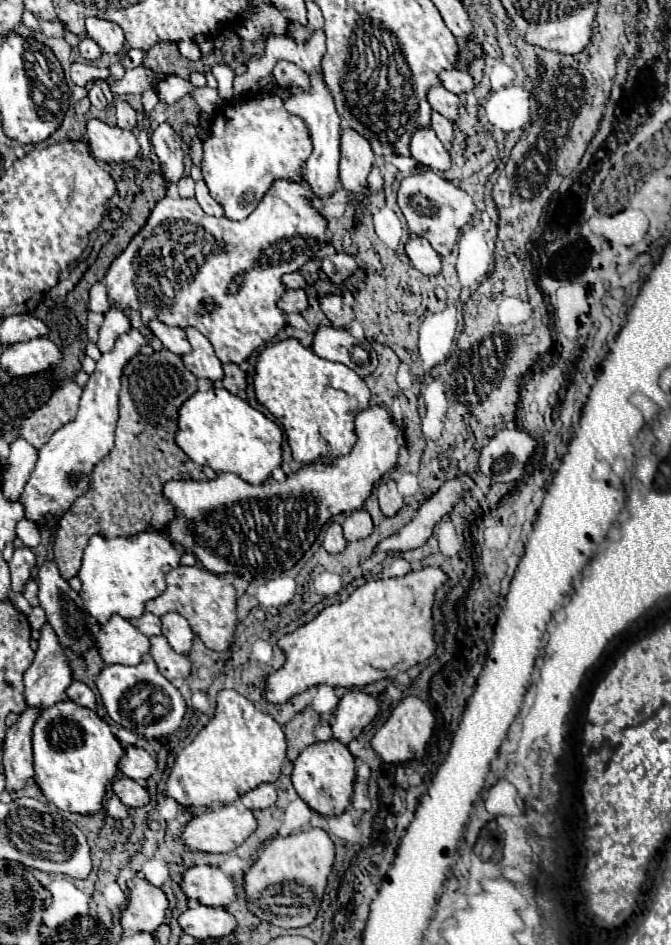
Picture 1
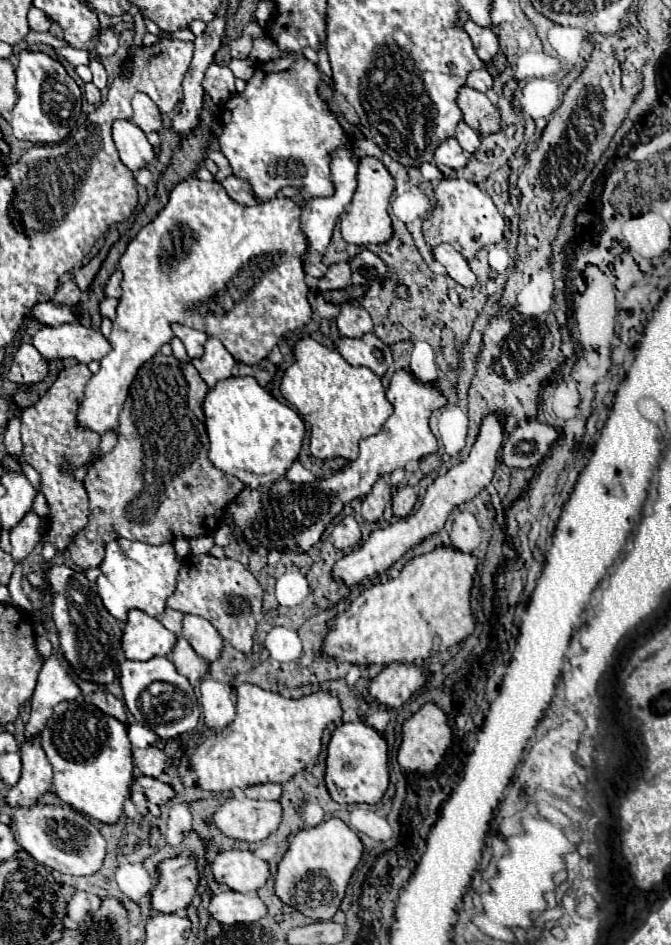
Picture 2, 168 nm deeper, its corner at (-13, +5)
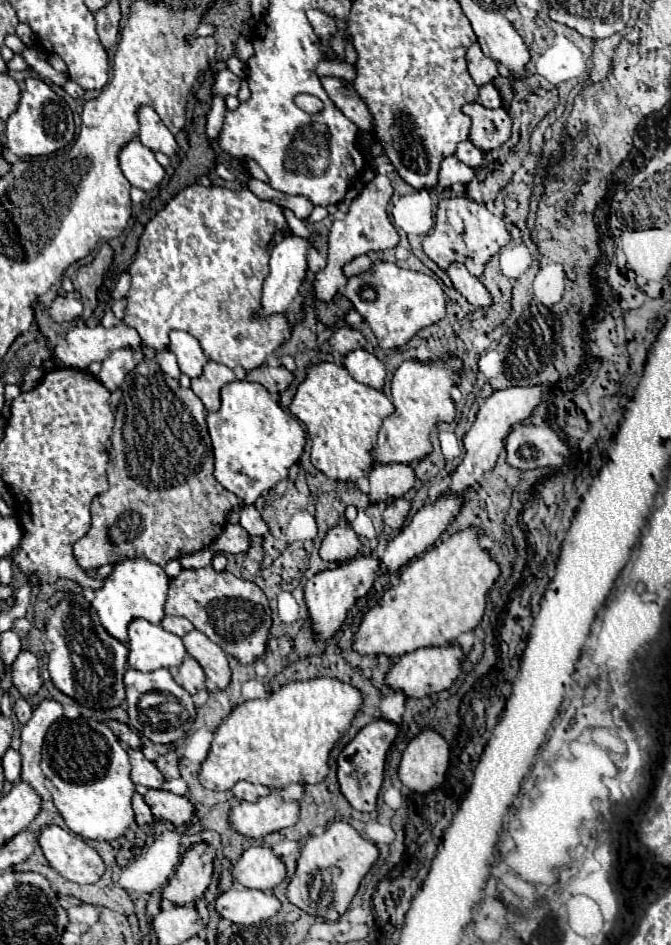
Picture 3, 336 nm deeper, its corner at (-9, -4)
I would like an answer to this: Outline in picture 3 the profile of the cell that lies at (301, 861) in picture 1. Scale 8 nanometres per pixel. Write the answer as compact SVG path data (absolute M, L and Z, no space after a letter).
M333 822L323 834L309 836L303 844L297 858L297 870L285 892L287 900L311 916L335 922L347 910L351 898L359 888L359 882L375 864L377 856L377 846L373 842L367 842L353 826L349 826L347 822Z

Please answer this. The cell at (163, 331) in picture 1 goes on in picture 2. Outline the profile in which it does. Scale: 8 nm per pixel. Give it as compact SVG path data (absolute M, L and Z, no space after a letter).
M175 323L173 325L173 333L183 341L185 349L187 349L187 355L191 359L203 355L203 345L207 341L207 335L203 331L197 331L197 329L191 329L191 327L185 327L185 325Z

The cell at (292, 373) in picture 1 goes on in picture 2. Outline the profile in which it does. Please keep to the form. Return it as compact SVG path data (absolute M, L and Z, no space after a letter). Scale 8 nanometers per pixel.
M313 339L297 341L293 353L295 363L283 375L281 393L311 427L311 453L319 459L357 459L359 441L379 433L393 413L381 379L367 367L349 365L337 349L327 349Z

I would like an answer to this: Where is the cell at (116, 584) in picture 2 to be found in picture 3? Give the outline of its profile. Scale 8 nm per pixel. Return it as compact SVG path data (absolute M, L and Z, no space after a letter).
M125 558L123 562L117 562L113 572L103 580L103 586L95 592L91 604L97 610L105 630L113 638L127 642L127 624L131 620L145 618L151 624L159 624L163 620L167 590L169 590L169 576L159 564L147 562L147 558Z

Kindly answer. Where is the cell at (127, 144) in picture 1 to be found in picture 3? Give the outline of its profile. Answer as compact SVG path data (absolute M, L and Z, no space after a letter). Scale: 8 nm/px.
M137 138L121 148L119 164L131 186L137 186L141 190L155 188L165 174L161 164L155 160L155 154Z

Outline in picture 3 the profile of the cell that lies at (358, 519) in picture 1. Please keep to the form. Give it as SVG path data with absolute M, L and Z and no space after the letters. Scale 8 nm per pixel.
M375 464L369 472L369 482L371 482L369 502L379 504L395 496L407 494L415 484L415 476L413 468L405 464L385 464L385 466Z

